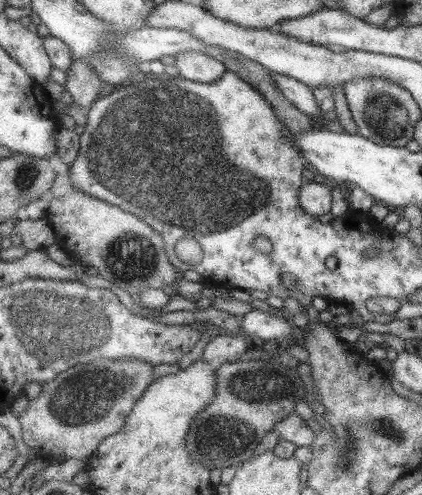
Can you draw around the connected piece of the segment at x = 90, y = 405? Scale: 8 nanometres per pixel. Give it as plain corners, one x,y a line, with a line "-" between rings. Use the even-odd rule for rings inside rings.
96,359
88,365
76,365
56,374
50,382
42,384
36,399
28,401
26,409
18,415
22,428
22,442
32,454
47,464
53,465
64,460
88,458
102,439
115,435
126,422
136,401
155,379
152,363
140,359

